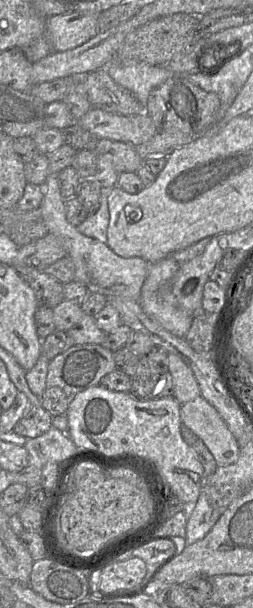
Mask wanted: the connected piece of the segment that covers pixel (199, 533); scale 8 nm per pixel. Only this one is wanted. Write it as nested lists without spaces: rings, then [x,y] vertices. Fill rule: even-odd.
[[[202,490],[197,504],[188,518],[185,540],[187,545],[203,539],[221,517],[219,508],[213,508]]]

